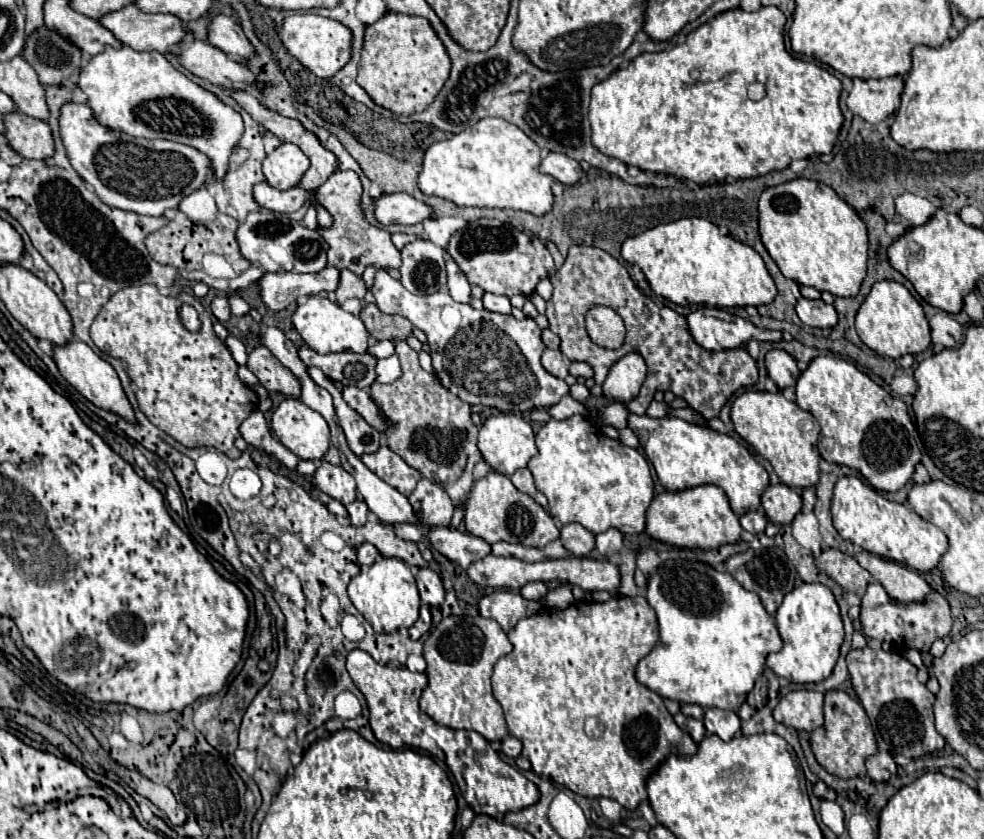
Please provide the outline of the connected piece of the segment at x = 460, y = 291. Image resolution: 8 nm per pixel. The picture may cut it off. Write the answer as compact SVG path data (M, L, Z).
M446 253L446 259L448 259L448 293L452 295L454 301L458 303L470 303L470 283L466 281L464 273L458 269L458 265L452 261L452 257Z

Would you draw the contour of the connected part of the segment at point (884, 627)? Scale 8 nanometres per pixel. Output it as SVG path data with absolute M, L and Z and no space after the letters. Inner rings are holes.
M880 583L868 585L866 595L862 597L862 605L860 605L860 623L862 623L862 633L868 639L890 643L894 647L916 649L922 655L930 651L930 645L936 639L946 637L952 629L950 605L938 591L932 591L924 603L898 603L888 597L888 593L884 591Z

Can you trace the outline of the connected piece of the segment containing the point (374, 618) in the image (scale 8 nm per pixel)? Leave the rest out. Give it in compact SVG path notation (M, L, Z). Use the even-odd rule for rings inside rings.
M380 557L378 561L374 561L374 565L352 577L348 585L348 597L376 633L390 633L400 627L412 627L418 619L420 595L416 579L402 559Z

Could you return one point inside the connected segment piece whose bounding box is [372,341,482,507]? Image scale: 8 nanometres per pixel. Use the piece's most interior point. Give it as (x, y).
(427, 426)

